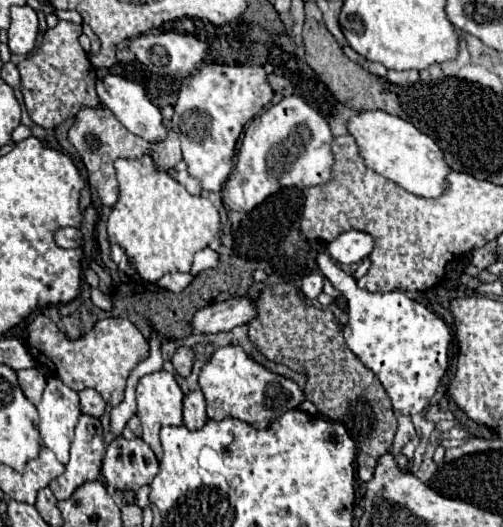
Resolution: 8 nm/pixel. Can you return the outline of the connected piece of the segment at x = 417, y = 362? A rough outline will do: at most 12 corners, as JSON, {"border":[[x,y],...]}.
{"border":[[328,253],[348,301],[346,345],[396,411],[422,413],[448,369],[450,329],[401,291],[370,293]]}

